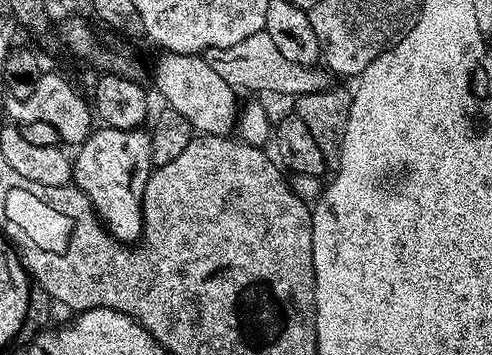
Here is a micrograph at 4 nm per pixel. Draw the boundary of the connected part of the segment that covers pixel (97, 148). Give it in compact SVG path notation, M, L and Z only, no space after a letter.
M101 126L77 146L72 162L72 183L91 200L108 233L117 242L134 243L143 236L146 181L153 170L152 138L147 130Z

